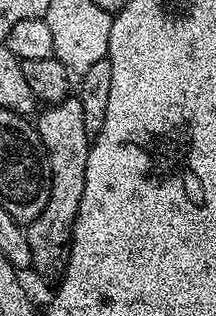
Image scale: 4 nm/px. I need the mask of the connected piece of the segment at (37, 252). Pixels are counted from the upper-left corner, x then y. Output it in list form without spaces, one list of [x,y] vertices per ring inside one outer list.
[[[70,95],[57,105],[41,108],[35,117],[36,133],[40,136],[39,144],[42,146],[48,171],[48,202],[38,219],[27,226],[26,232],[30,239],[32,269],[44,277],[56,279],[63,274],[64,267],[68,264],[72,228],[86,187],[90,138],[86,135],[86,123],[82,119],[82,103],[79,96]]]

